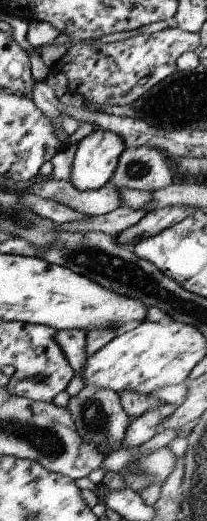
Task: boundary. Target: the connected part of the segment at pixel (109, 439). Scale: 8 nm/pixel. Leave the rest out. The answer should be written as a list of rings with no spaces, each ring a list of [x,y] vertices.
[[[83,384],[77,394],[68,398],[65,408],[69,411],[77,434],[85,442],[95,445],[105,455],[121,447],[120,442],[128,416],[121,408],[116,392],[95,385]]]

